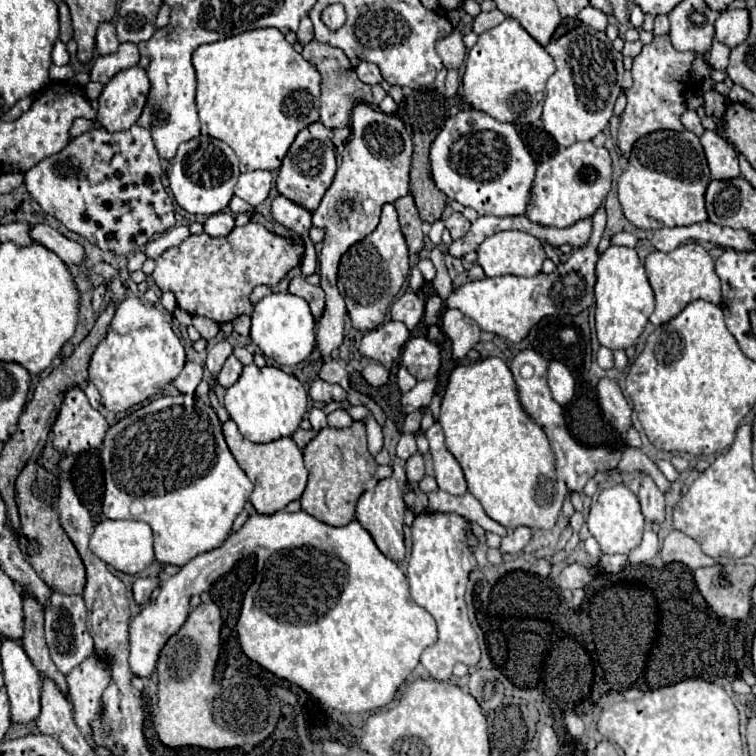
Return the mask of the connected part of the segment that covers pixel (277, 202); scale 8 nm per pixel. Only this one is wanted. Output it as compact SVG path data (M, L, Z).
M277 196L273 200L271 212L273 212L273 218L279 224L283 224L291 232L295 232L303 240L307 240L307 234L309 234L309 228L311 228L311 218L313 218L313 214L307 208L295 204L291 200L287 200L285 196Z

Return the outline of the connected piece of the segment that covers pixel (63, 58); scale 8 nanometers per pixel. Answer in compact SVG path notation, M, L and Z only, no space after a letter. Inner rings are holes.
M61 40L55 42L55 48L53 48L51 58L53 58L53 64L57 64L57 66L69 64L69 52L67 52L67 48L65 48L65 44Z

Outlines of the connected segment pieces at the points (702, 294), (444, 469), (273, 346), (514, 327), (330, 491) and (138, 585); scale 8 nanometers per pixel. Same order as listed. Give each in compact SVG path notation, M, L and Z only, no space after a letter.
M697 242L681 244L677 250L667 252L667 254L655 250L653 254L647 256L645 270L647 270L649 284L655 292L655 312L649 316L649 322L653 326L661 326L661 324L669 322L693 300L721 304L721 286L719 286L719 276L715 274L713 258Z
M435 422L427 432L425 432L427 440L429 440L429 450L435 462L435 478L441 490L461 496L467 492L467 482L463 476L463 470L459 466L459 462L455 460L455 456L445 448L445 438L443 438L443 430L439 426L439 422Z
M273 292L255 304L251 314L251 340L261 352L281 366L295 366L303 362L315 348L315 320L309 304L293 294Z
M601 206L593 216L593 234L591 240L569 254L565 262L557 264L557 270L551 274L537 274L533 278L519 276L499 276L483 278L477 282L467 282L453 290L447 298L447 308L459 308L463 314L473 318L477 326L485 332L499 334L509 342L521 342L529 330L545 316L577 316L589 306L593 306L595 294L595 264L597 264L597 246L601 242L607 222L605 206Z
M353 422L349 428L323 428L303 450L309 482L301 496L301 508L329 526L345 526L355 516L359 496L375 486L373 472L377 468L367 450L367 434L363 422Z
M137 578L133 582L133 596L135 596L135 602L139 606L145 604L145 602L149 602L155 584L157 584L157 578Z

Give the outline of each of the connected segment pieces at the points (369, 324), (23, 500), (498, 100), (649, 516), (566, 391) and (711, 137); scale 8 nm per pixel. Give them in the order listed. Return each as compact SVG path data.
M385 204L381 222L373 234L353 244L339 264L339 290L345 298L353 328L373 330L385 322L387 310L409 276L409 254L393 204Z
M29 462L19 478L15 488L15 500L19 498L19 516L21 516L21 552L25 554L27 562L35 568L39 578L55 592L61 594L81 594L85 588L85 566L81 556L69 536L63 532L59 524L59 480L47 472L37 462Z
M505 18L499 26L483 32L477 44L467 54L465 74L463 74L463 100L473 110L483 110L499 122L531 126L539 122L545 84L555 72L553 58L539 46L517 20Z
M643 472L641 488L639 488L639 502L641 502L641 512L647 522L663 522L665 518L665 496L653 482L649 474Z
M553 360L551 366L549 366L549 374L547 374L547 380L549 380L549 388L551 388L551 394L553 394L553 400L561 406L569 404L573 400L573 394L575 394L575 380L571 376L571 372L567 370L565 364Z
M705 130L705 134L701 136L701 144L711 170L711 180L731 180L739 176L737 152L727 140L717 136L715 132Z

